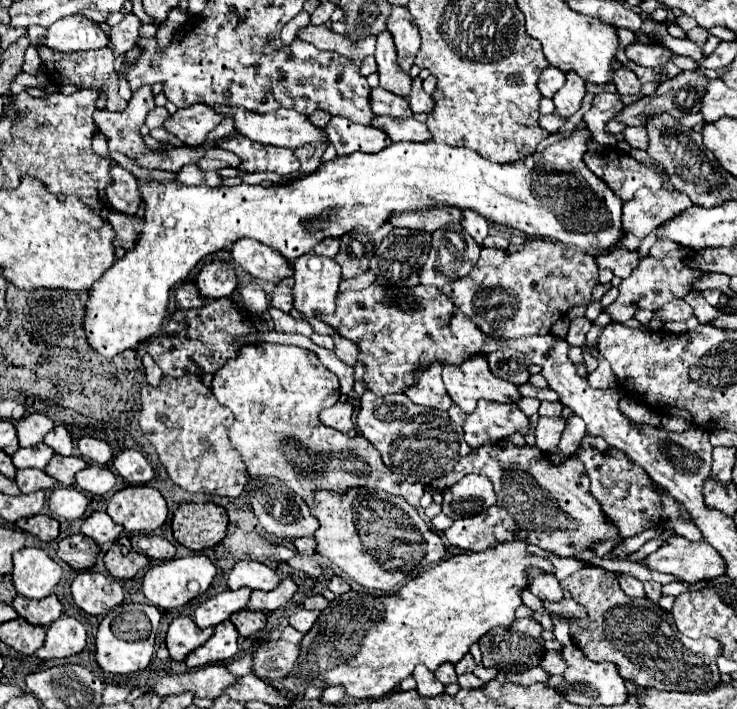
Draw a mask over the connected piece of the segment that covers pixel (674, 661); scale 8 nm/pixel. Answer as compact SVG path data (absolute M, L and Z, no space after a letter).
M600 566L584 568L566 578L562 588L568 588L572 598L588 610L588 618L570 620L570 636L590 660L618 664L620 676L642 688L702 692L720 682L716 666L720 644L712 638L690 640L680 634L672 614L656 602L628 598L618 586L616 574Z

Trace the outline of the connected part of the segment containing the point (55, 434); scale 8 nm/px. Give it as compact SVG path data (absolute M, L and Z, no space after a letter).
M54 426L48 434L46 434L46 438L44 438L44 442L56 452L56 454L62 454L62 456L70 456L72 454L72 436L70 436L70 432L64 428L64 426Z

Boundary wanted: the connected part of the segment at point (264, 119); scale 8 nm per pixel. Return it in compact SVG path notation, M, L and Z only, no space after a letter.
M216 108L216 112L220 112L222 116L232 116L236 130L242 136L248 136L250 140L260 142L260 144L272 144L272 146L282 146L282 148L290 148L290 150L304 146L304 144L312 144L312 146L330 144L328 134L322 128L314 126L308 120L308 116L300 116L298 112L292 112L292 110L282 108L280 112L272 112L268 116L256 116L256 112L244 112L244 108Z

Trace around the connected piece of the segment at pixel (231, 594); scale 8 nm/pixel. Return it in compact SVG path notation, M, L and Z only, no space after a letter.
M240 588L240 590L226 590L220 592L212 598L208 598L206 602L202 602L196 612L194 612L194 622L200 628L208 628L208 626L216 626L224 620L228 620L234 612L240 612L246 608L248 600L250 600L250 592L248 588Z

